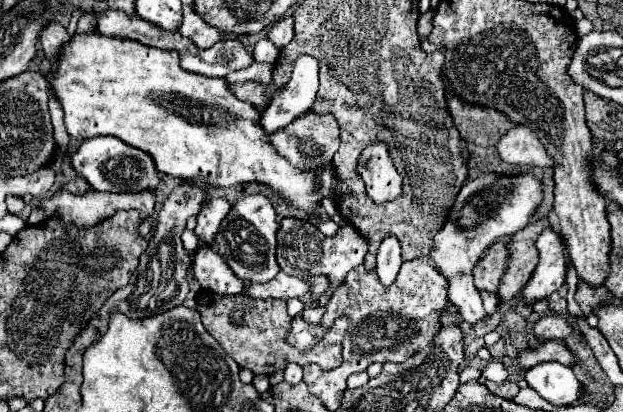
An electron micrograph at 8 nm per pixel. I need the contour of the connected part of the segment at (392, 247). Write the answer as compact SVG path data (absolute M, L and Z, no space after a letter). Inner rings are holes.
M393 237L383 239L379 253L377 253L377 267L375 267L379 281L383 285L391 285L393 279L397 277L401 263L403 263L401 261L401 247L399 247L397 239L393 239Z

